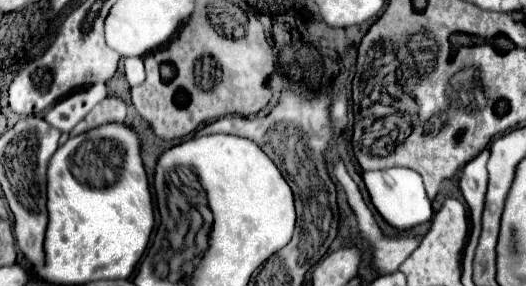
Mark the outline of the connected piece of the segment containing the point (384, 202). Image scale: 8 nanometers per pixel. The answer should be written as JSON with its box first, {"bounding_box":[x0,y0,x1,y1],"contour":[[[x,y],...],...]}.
{"bounding_box":[363,169,431,231],"contour":[[[385,169],[385,171],[367,171],[363,173],[363,181],[367,187],[367,193],[371,197],[371,203],[375,205],[381,219],[391,225],[397,231],[407,231],[411,227],[417,227],[421,223],[431,221],[431,201],[427,199],[425,187],[421,177],[411,169]]]}

